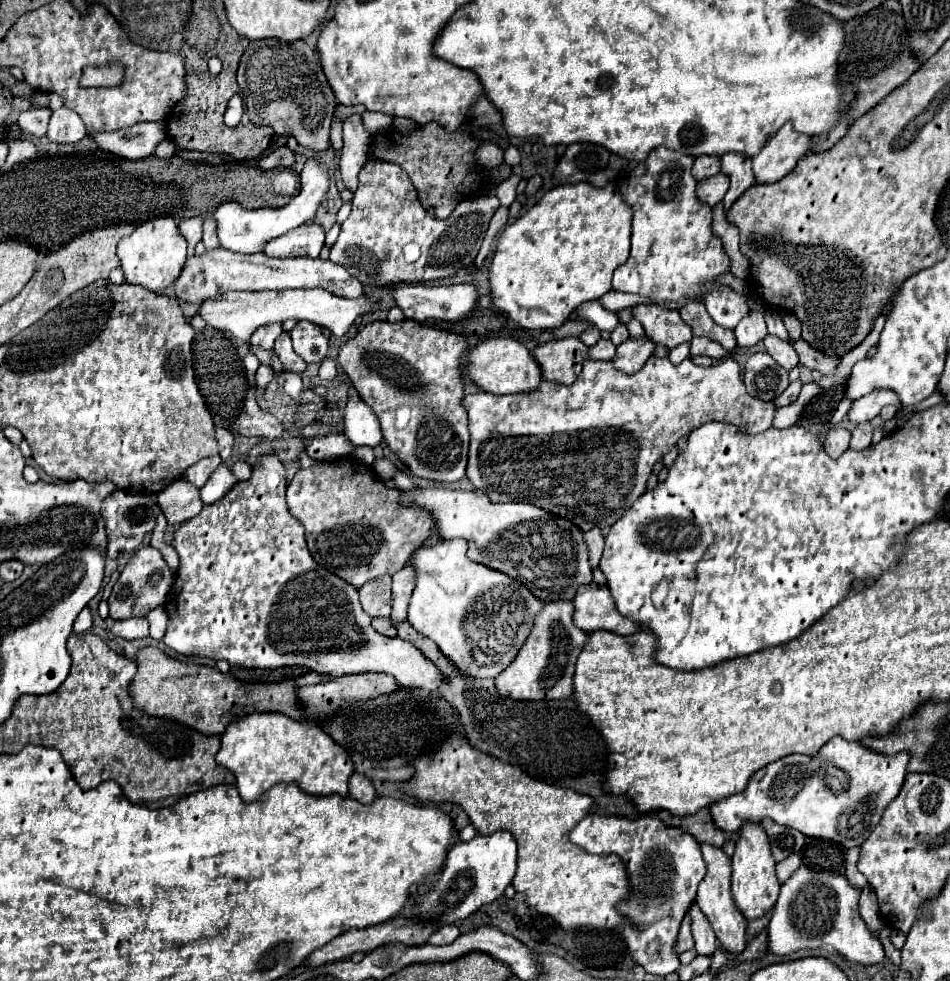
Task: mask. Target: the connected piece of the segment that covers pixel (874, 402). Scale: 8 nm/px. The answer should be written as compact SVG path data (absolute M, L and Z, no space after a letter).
M873 391L861 399L857 399L851 409L849 409L849 421L853 425L859 425L859 423L867 423L871 421L873 417L879 415L879 411L885 407L885 405L895 405L895 407L901 407L897 395L893 391Z

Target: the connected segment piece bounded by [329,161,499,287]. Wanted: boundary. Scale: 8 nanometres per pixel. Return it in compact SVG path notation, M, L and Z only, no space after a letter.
M369 161L359 173L359 187L353 197L351 215L341 223L341 233L335 245L331 247L329 259L333 263L343 265L353 277L357 277L363 285L369 287L383 287L389 283L427 283L445 279L455 275L457 269L473 265L487 233L489 221L497 209L499 199L495 197L461 201L447 221L439 221L423 209L409 175L399 165L387 161Z

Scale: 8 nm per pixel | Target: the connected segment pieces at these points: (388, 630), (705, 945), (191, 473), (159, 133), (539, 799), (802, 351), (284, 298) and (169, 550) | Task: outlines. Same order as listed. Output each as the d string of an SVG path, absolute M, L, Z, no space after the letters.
M377 617L377 619L373 619L373 629L377 631L377 633L383 633L383 635L387 635L387 637L397 637L397 629L395 629L395 625L391 623L391 619L387 619L387 617Z
M693 903L689 909L689 915L693 917L693 939L695 939L695 951L699 955L713 955L717 951L717 939L713 935L713 929L707 921L707 917L701 913L701 909Z
M213 455L213 457L209 457L209 459L199 461L197 465L189 467L189 471L187 471L187 481L195 483L197 487L203 487L205 481L209 479L209 475L217 469L219 463L221 463L221 457L219 457L219 455Z
M137 123L133 127L117 129L111 133L95 133L91 139L97 143L99 149L137 161L149 157L157 143L165 139L163 123Z
M449 735L449 739L441 741L437 747L431 747L431 751L421 755L421 759L413 759L413 767L413 779L403 785L403 793L413 795L425 803L451 801L461 805L471 825L479 833L509 831L513 835L517 841L517 873L511 885L525 897L525 903L529 907L537 909L541 915L553 917L563 929L613 929L625 921L617 911L619 899L625 899L625 895L629 895L629 881L623 861L617 855L589 855L585 851L579 851L579 847L569 841L569 831L575 827L575 823L587 817L593 803L591 797L537 781L515 765L501 763L493 755L479 753L469 745L467 739L463 739L463 735Z
M803 339L795 341L793 343L797 355L799 355L799 361L801 365L813 369L813 371L819 371L823 375L833 375L835 369L839 367L839 361L841 357L831 357L831 355L825 355L823 351L817 351L815 347L811 347L809 343L805 343Z
M281 289L281 291L229 291L225 295L217 295L201 303L197 313L213 329L231 331L235 337L249 343L249 337L253 335L253 331L257 331L257 327L265 323L287 321L287 319L299 319L299 321L305 319L319 327L329 329L337 337L343 337L351 327L351 323L355 321L355 317L365 315L373 309L375 303L365 297L343 299L325 289Z
M163 543L163 547L159 547L159 551L163 553L163 557L165 557L165 561L169 563L169 567L171 567L171 571L175 573L175 571L177 571L177 565L179 565L179 557L177 557L177 553L175 553L175 549L173 549L171 545L167 545L167 543Z

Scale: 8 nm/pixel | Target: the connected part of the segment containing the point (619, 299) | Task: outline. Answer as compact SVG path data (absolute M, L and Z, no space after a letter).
M609 291L605 293L599 303L605 307L605 309L611 309L611 311L617 311L617 309L625 309L625 307L635 307L639 303L645 303L643 297L639 295L625 295L625 293L617 293L617 291Z

